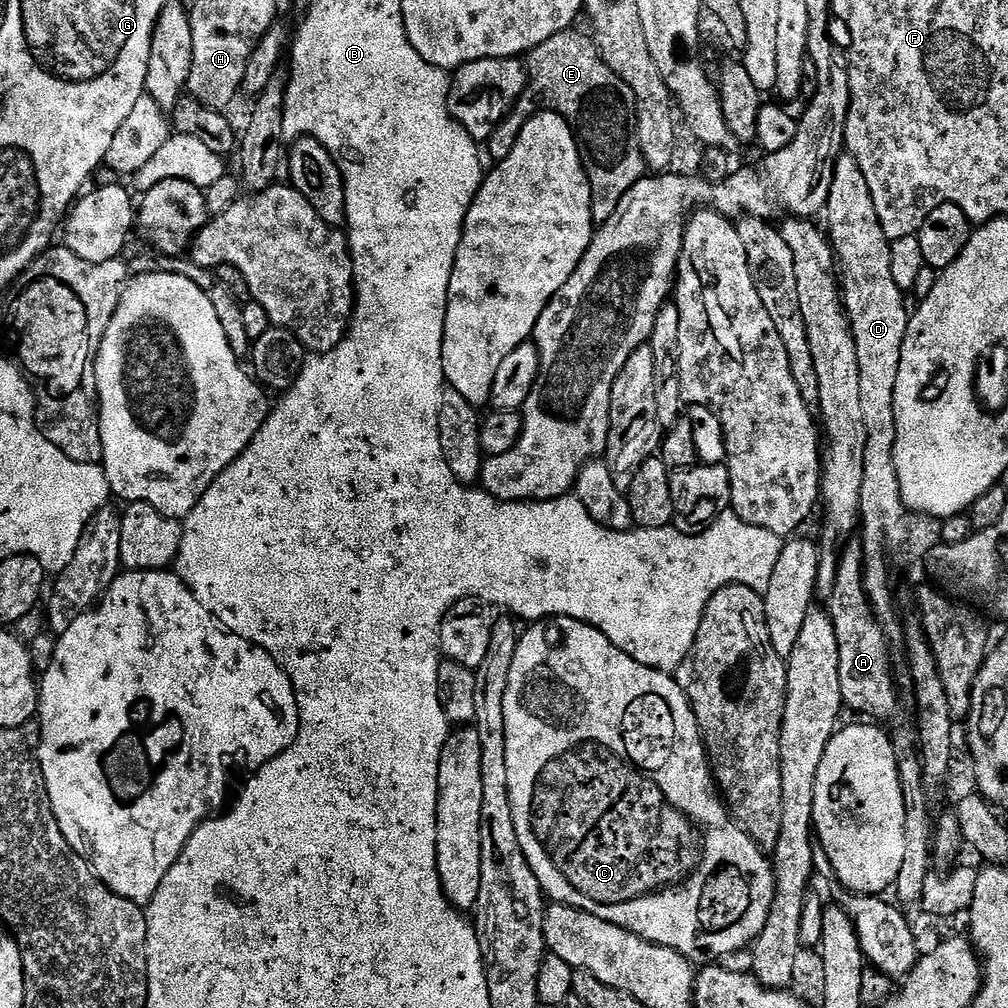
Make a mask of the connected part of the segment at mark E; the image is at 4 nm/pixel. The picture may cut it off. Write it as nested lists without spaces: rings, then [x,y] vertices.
[[[576,31],[559,32],[554,34],[554,38],[546,38],[546,42],[542,42],[537,48],[527,53],[526,69],[527,75],[531,77],[531,91],[536,91],[548,103],[545,105],[551,111],[565,116],[569,122],[580,120],[580,128],[578,124],[575,129],[576,139],[580,146],[584,172],[588,176],[592,191],[592,222],[593,225],[599,226],[610,219],[614,210],[618,210],[618,202],[626,198],[628,191],[639,180],[645,179],[646,165],[636,133],[634,90],[630,90],[630,86],[626,86],[626,82],[622,82],[622,78],[614,74],[610,66],[606,66],[602,54],[596,48],[596,41],[591,35],[584,33],[583,36],[582,33]]]

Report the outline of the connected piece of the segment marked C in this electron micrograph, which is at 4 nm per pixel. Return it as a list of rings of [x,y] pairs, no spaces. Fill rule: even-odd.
[[[550,616],[525,628],[528,629],[523,629],[514,654],[514,666],[510,666],[510,682],[506,682],[506,782],[514,830],[518,830],[522,854],[526,854],[526,862],[530,870],[534,870],[545,897],[549,901],[594,914],[652,944],[666,946],[696,966],[704,966],[724,954],[747,949],[762,926],[766,926],[766,918],[774,902],[776,879],[772,873],[772,862],[765,849],[758,847],[750,834],[740,829],[724,805],[712,778],[712,769],[708,766],[708,754],[704,751],[696,715],[686,694],[680,689],[680,683],[669,673],[642,666],[642,662],[618,650],[606,634],[586,622],[565,616]]]

